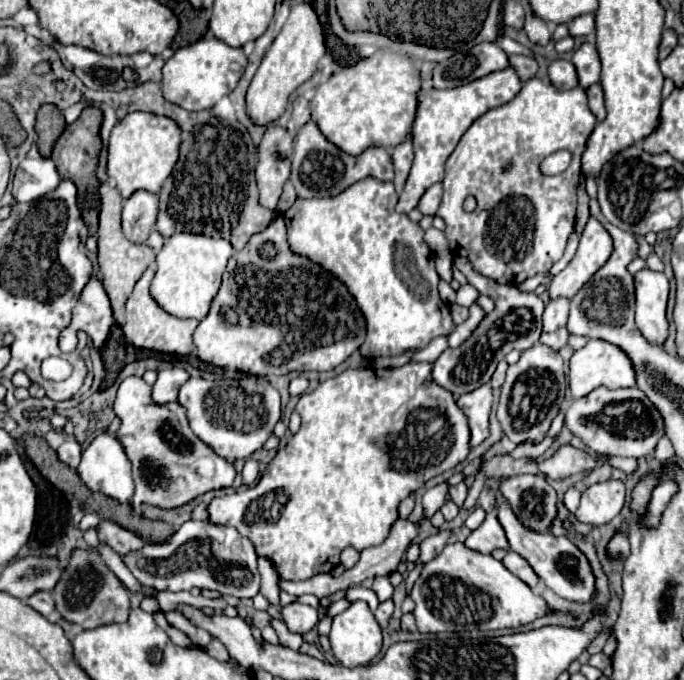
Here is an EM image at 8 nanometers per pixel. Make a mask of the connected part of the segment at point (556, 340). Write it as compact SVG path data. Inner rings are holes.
M560 328L560 330L552 332L552 334L542 334L540 336L540 342L550 346L552 350L560 350L562 346L566 346L566 340L568 340L568 330L566 328Z

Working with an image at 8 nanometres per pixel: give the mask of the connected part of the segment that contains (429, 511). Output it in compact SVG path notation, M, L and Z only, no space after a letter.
M442 482L434 488L430 488L424 498L422 498L422 506L424 506L424 518L430 520L434 516L434 512L438 512L442 508L442 504L446 502L446 494L450 490L450 484L448 482Z

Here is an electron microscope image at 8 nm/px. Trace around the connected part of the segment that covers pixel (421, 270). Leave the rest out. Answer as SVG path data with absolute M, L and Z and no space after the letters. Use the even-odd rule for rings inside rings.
M366 178L352 184L346 192L332 198L298 198L294 206L284 214L288 226L288 244L294 254L312 258L318 266L324 266L330 274L336 274L348 292L356 298L366 318L366 340L360 352L366 360L378 356L398 356L402 352L418 352L438 336L448 336L456 326L452 322L450 306L438 296L438 274L434 270L434 254L424 242L424 230L408 220L406 214L396 214L394 206L398 194L392 182L380 182Z

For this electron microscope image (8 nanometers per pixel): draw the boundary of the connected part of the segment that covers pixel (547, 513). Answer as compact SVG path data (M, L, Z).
M540 474L512 476L498 488L500 496L510 504L512 512L524 528L540 534L550 532L552 522L558 514L556 490Z

